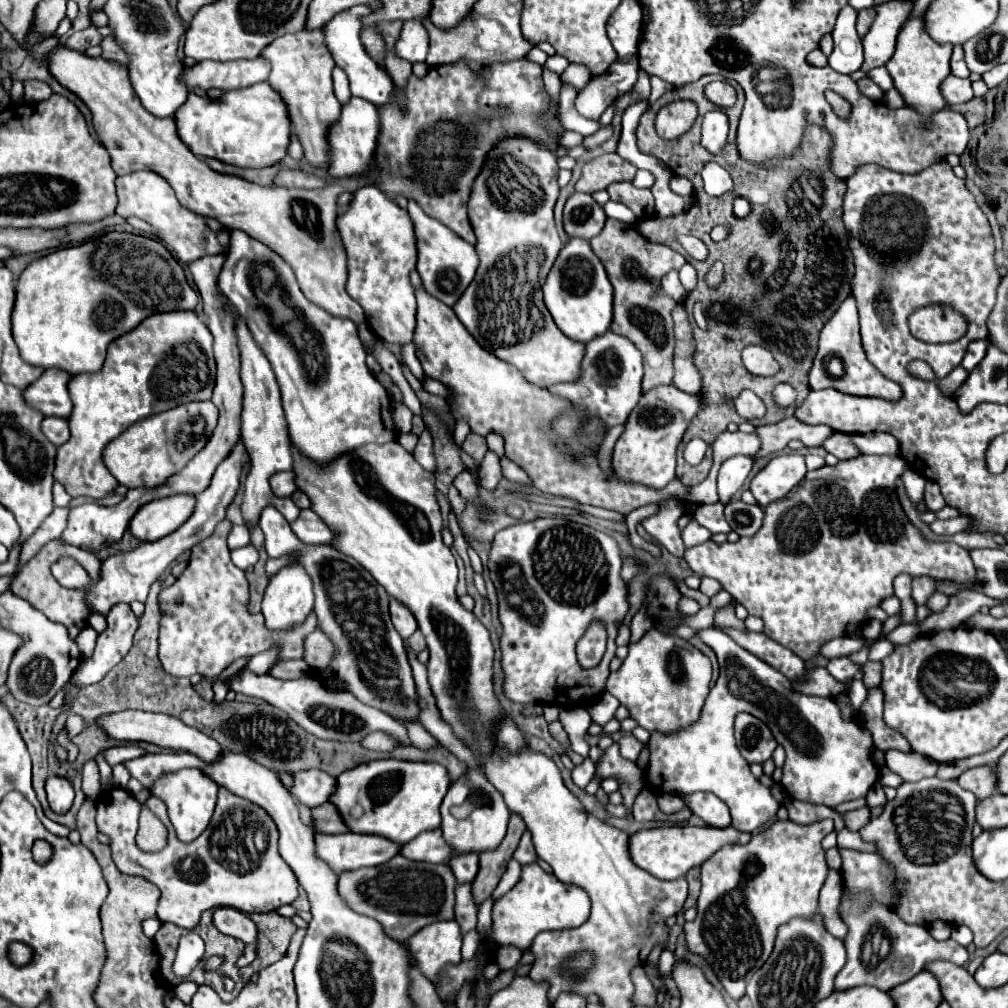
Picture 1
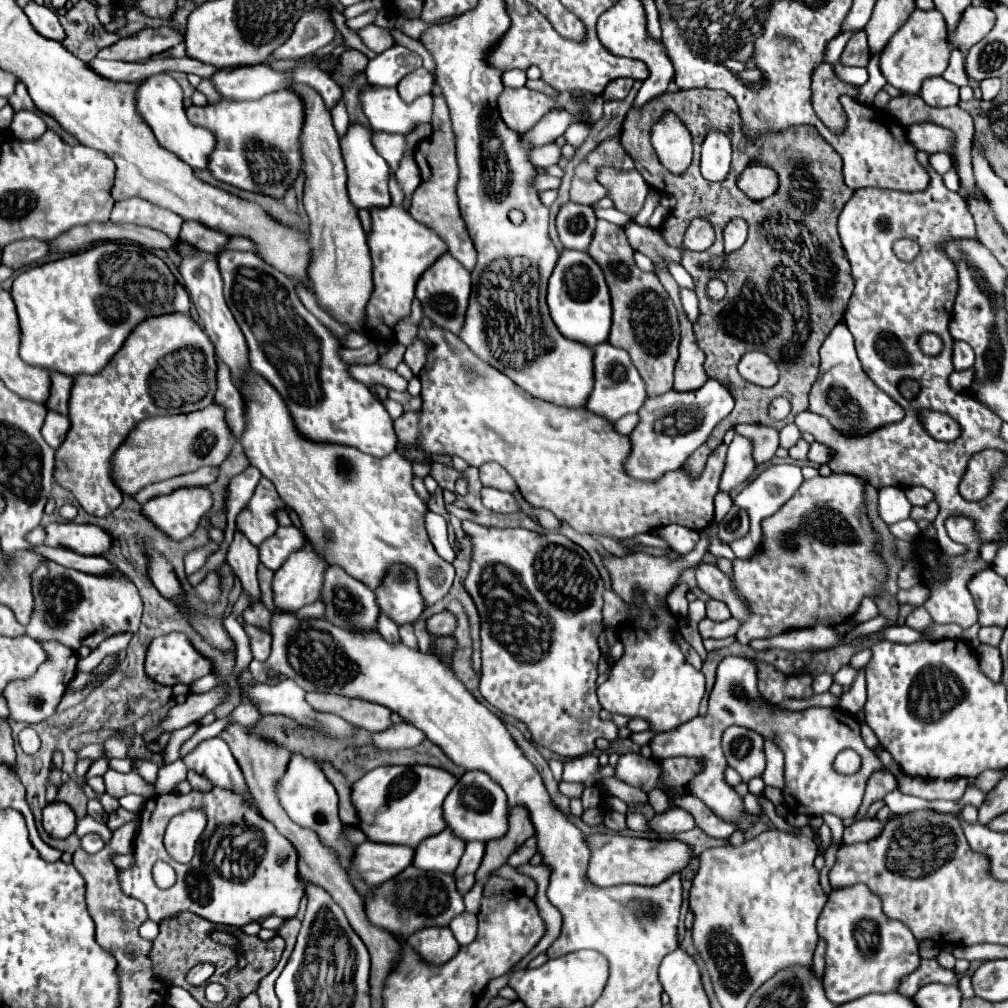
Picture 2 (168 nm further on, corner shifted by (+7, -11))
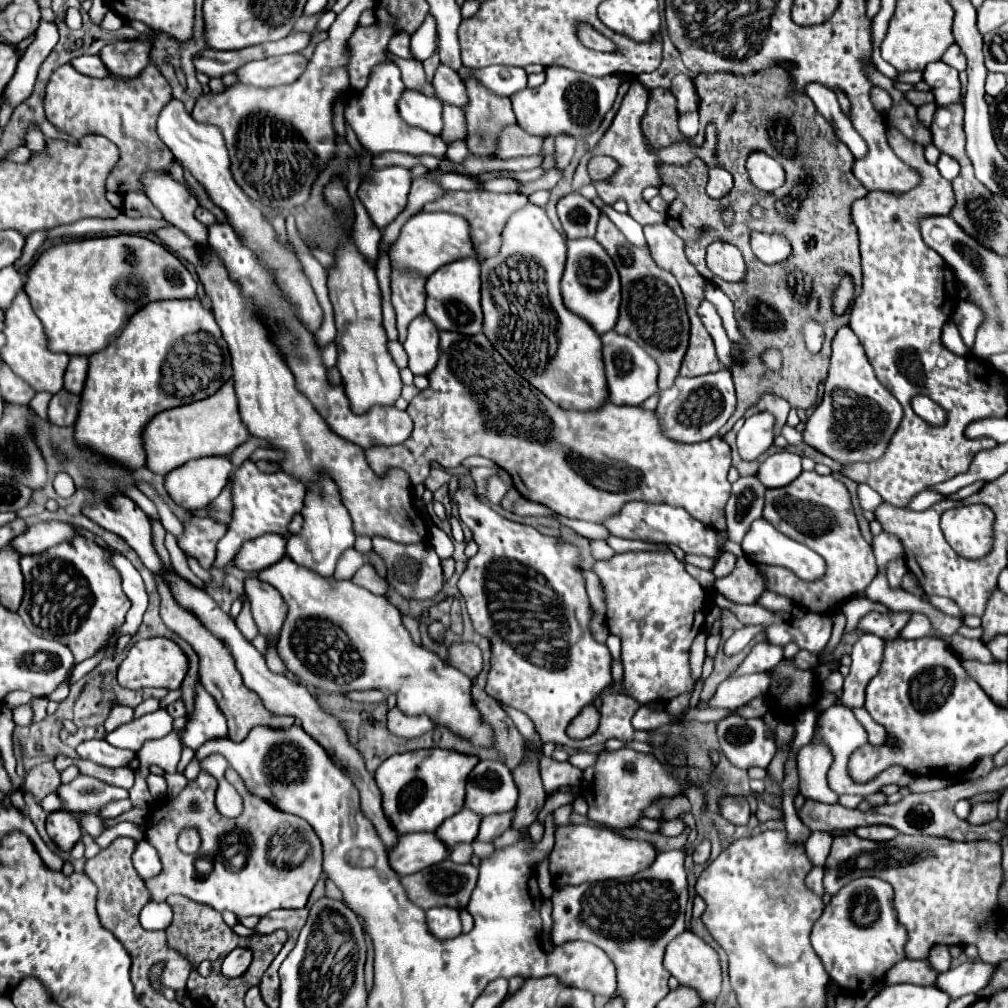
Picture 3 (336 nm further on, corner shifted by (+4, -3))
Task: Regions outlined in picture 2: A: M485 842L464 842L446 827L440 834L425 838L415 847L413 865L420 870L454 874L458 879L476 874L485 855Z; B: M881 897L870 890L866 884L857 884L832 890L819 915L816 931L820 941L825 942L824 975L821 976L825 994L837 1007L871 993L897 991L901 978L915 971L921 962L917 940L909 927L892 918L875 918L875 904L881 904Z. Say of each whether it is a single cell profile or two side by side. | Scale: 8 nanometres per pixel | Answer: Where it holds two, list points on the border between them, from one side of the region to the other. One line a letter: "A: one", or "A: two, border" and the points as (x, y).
A: two, border (466, 843), (460, 858), (454, 873)
B: one

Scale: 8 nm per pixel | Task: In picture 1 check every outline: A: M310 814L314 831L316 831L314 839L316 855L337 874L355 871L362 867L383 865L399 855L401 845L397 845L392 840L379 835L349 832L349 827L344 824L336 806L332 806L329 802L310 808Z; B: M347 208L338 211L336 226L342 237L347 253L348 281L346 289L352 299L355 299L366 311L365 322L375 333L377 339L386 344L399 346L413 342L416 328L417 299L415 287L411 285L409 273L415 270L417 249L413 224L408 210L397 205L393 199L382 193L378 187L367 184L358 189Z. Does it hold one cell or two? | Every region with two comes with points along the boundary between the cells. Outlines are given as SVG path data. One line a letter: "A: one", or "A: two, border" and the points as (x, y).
A: two, border (316, 832), (332, 833), (348, 832)
B: one

